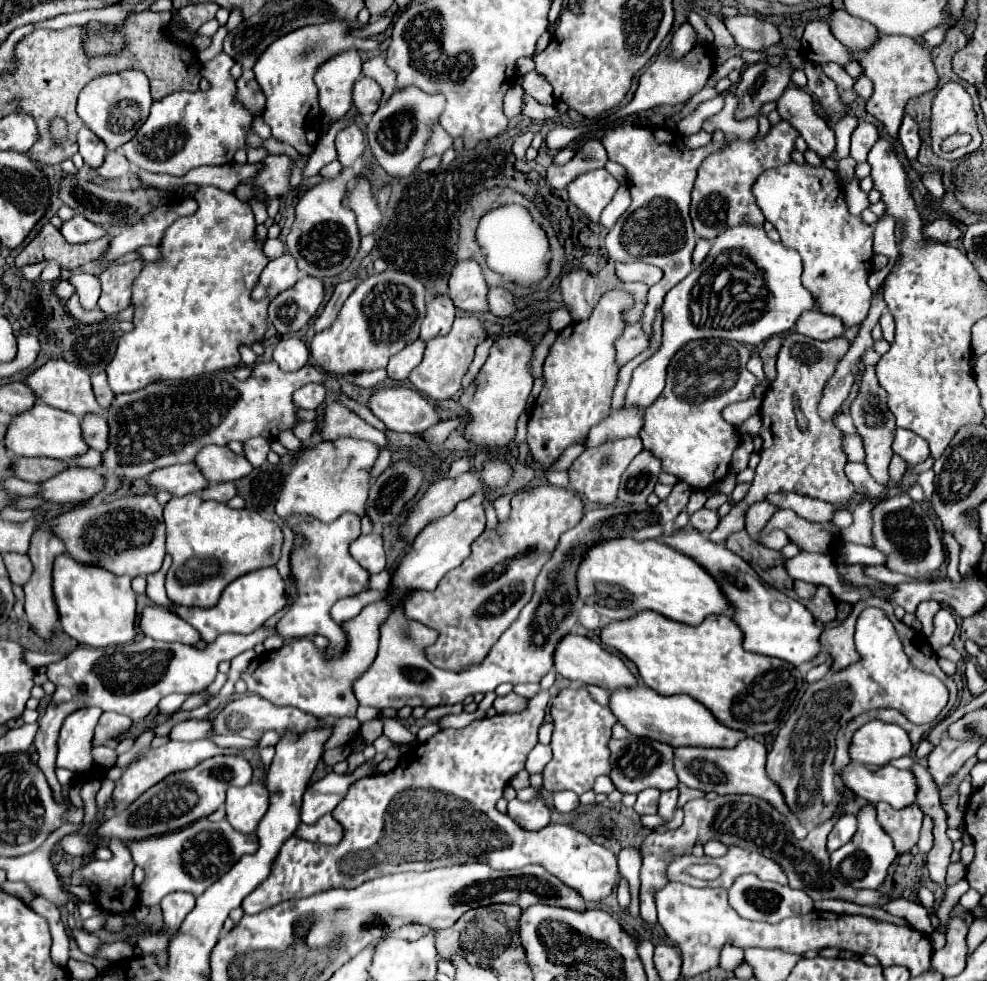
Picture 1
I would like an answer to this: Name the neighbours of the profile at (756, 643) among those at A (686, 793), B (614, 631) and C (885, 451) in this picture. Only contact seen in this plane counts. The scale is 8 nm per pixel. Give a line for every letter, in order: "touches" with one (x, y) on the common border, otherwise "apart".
A: apart
B: touches (759, 653)
C: apart

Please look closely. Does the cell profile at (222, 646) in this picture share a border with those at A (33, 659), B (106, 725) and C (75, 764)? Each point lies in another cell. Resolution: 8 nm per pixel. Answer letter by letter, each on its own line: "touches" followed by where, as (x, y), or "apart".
A: touches (55, 662)
B: touches (122, 714)
C: touches (63, 722)

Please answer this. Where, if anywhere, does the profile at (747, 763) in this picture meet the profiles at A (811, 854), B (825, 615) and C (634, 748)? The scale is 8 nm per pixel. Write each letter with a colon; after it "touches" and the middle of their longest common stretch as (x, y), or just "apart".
A: touches (758, 798)
B: apart
C: touches (674, 767)

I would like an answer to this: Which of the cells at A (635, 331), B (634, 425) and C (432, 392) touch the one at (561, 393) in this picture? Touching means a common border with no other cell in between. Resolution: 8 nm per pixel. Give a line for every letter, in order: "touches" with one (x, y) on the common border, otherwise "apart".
A: touches (615, 348)
B: touches (597, 423)
C: apart

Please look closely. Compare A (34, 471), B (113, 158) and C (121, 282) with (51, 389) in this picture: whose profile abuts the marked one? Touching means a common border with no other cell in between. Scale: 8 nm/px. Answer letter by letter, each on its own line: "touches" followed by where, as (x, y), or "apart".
A: apart
B: apart
C: apart

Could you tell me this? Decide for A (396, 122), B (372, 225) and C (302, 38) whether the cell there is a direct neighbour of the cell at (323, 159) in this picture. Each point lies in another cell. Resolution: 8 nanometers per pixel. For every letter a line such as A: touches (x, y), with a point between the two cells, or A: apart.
A: apart
B: apart
C: touches (314, 144)

